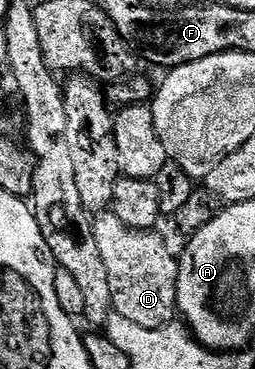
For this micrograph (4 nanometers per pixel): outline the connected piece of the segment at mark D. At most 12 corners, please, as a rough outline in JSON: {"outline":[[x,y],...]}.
{"outline":[[112,211],[93,222],[113,308],[139,327],[178,316],[178,254]]}

